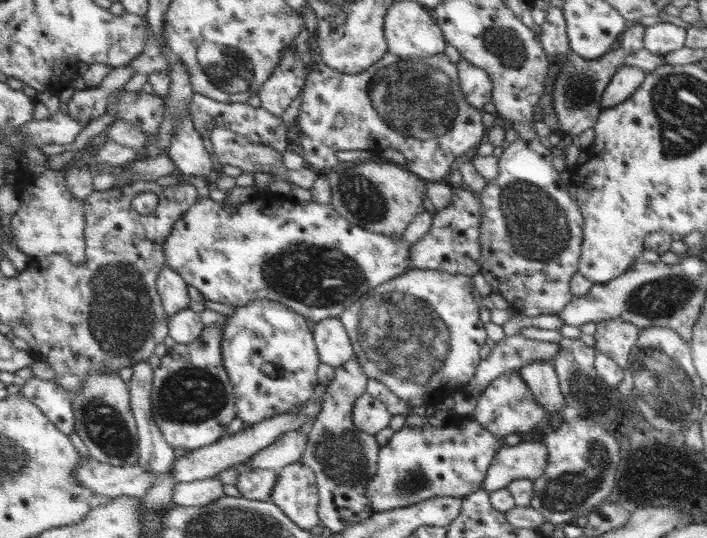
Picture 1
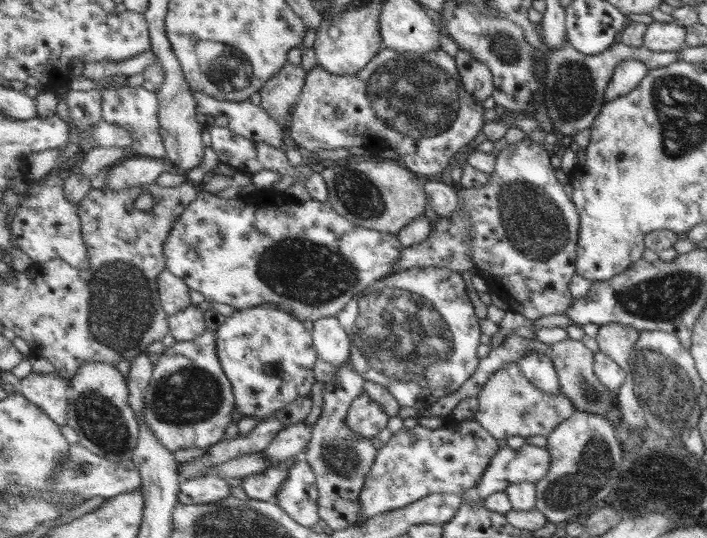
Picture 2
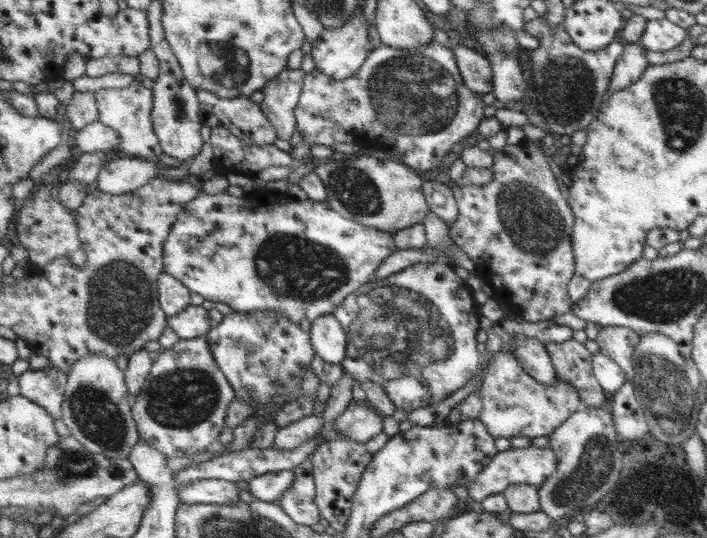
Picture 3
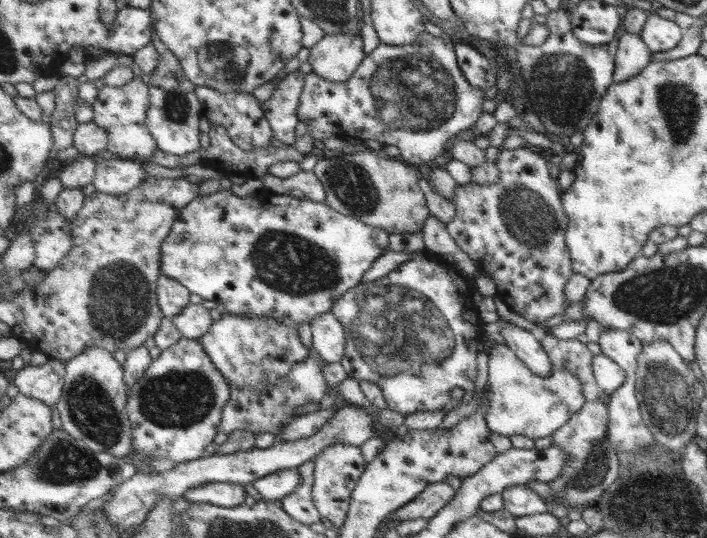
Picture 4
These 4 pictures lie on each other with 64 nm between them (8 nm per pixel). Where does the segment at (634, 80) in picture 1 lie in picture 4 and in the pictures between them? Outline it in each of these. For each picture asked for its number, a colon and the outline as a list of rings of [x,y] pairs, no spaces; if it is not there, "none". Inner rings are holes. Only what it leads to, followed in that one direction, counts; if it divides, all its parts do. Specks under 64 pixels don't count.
2: [[[627,58],[621,60],[619,66],[613,70],[611,80],[607,82],[607,90],[605,90],[605,102],[619,98],[623,94],[627,94],[629,90],[633,90],[647,74],[647,66],[635,58]]]
3: [[[623,40],[621,54],[613,66],[613,76],[607,82],[607,94],[613,90],[627,88],[629,84],[637,82],[647,68],[647,50],[641,46],[639,40]]]
4: [[[621,28],[621,38],[617,40],[617,50],[613,56],[615,68],[609,82],[623,82],[633,78],[637,72],[641,72],[649,62],[653,60],[653,54],[645,48],[643,40],[635,32],[627,32]]]

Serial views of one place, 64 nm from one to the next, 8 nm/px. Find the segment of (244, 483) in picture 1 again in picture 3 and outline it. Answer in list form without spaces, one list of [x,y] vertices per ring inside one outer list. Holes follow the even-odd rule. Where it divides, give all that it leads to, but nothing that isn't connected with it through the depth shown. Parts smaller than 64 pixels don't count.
[[[283,470],[283,472],[275,472],[275,474],[265,474],[261,478],[255,478],[249,486],[251,486],[251,494],[257,500],[263,502],[277,502],[283,498],[283,494],[287,490],[293,488],[297,480],[297,474],[291,470]]]

